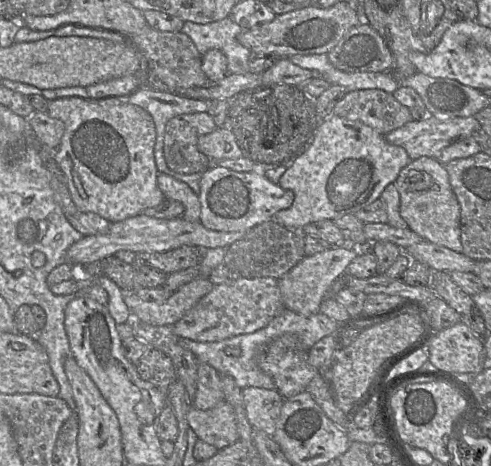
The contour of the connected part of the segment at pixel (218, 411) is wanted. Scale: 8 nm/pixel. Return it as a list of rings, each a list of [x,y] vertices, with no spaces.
[[[226,401],[205,411],[190,406],[187,420],[199,440],[218,450],[234,444],[240,438],[235,411]]]

